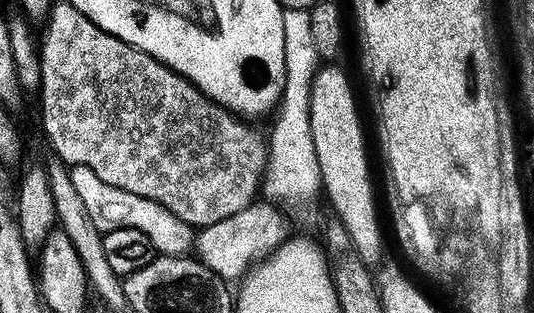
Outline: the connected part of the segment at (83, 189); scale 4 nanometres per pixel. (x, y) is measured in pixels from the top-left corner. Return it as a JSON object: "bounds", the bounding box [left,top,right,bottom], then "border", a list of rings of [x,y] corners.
{"bounds":[70,165,193,257],"border":[[[85,165],[71,167],[70,173],[73,189],[77,189],[77,194],[85,205],[85,213],[89,213],[93,225],[99,232],[106,233],[118,227],[137,229],[145,233],[145,237],[149,237],[149,241],[155,246],[160,256],[183,257],[192,250],[193,230],[191,231],[192,224],[188,220],[169,213],[169,209],[165,209],[157,201],[137,197],[137,193],[129,193],[125,189],[117,189],[101,181],[101,177],[97,177],[97,173],[93,173],[93,169]]]}

